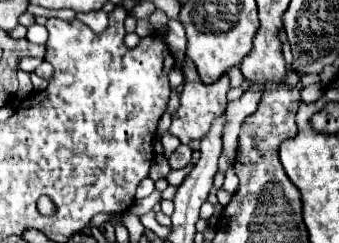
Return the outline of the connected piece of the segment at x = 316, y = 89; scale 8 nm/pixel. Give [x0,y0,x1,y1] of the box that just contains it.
[302,84,322,102]

